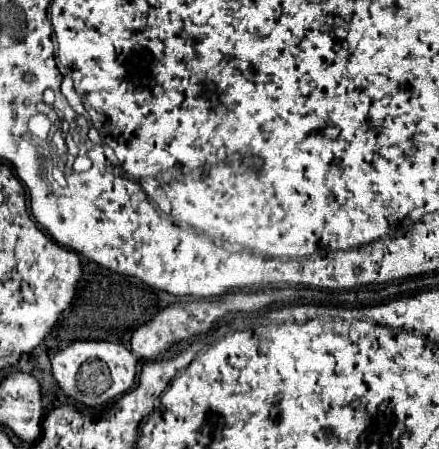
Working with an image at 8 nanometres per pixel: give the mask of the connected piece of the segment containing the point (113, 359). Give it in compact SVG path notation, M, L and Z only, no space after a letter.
M76 341L52 357L52 373L60 389L72 399L88 407L98 407L134 385L136 355L122 343L110 341Z

